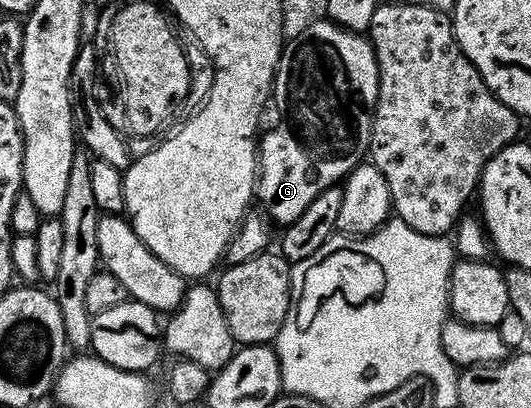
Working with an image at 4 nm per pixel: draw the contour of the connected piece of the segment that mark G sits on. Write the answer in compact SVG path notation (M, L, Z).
M327 17L318 19L297 38L287 39L280 52L280 63L276 65L276 80L272 84L271 97L280 114L288 114L285 122L273 130L265 129L258 138L258 173L256 175L255 201L259 209L277 227L288 226L302 212L306 212L310 200L328 186L337 185L348 177L355 166L365 161L372 117L376 111L380 73L378 60L371 42L363 33L342 28Z

